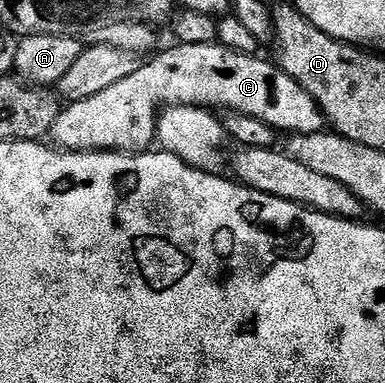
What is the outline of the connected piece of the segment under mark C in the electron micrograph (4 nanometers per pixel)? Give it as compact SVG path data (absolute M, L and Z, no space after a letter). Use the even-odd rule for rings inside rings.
M173 44L173 49L165 53L157 52L145 63L137 64L134 75L126 75L118 83L106 87L106 91L98 91L98 95L90 95L90 99L73 101L61 108L54 119L50 141L55 148L70 153L127 153L135 155L153 148L156 141L156 123L158 111L171 109L174 105L191 105L195 109L219 111L260 119L270 128L284 135L314 135L325 128L324 112L310 99L310 95L290 75L286 75L279 64L271 60L263 61L260 55L242 55L230 51L225 45Z

